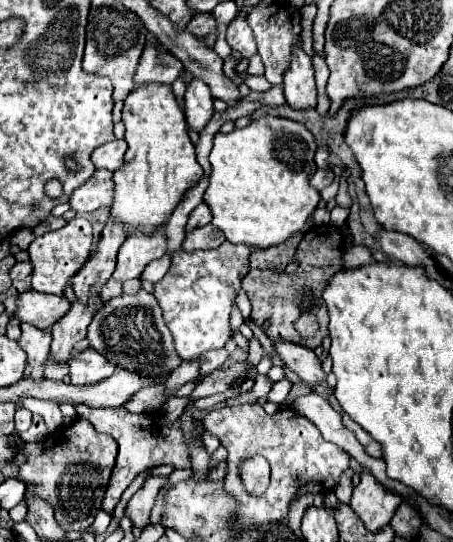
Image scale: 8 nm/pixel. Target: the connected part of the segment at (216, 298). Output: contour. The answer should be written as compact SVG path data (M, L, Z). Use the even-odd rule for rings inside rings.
M222 243L210 251L176 251L162 281L154 283L154 297L164 311L164 321L174 337L174 349L184 359L198 359L210 349L222 349L230 339L230 309L248 269L250 247Z

